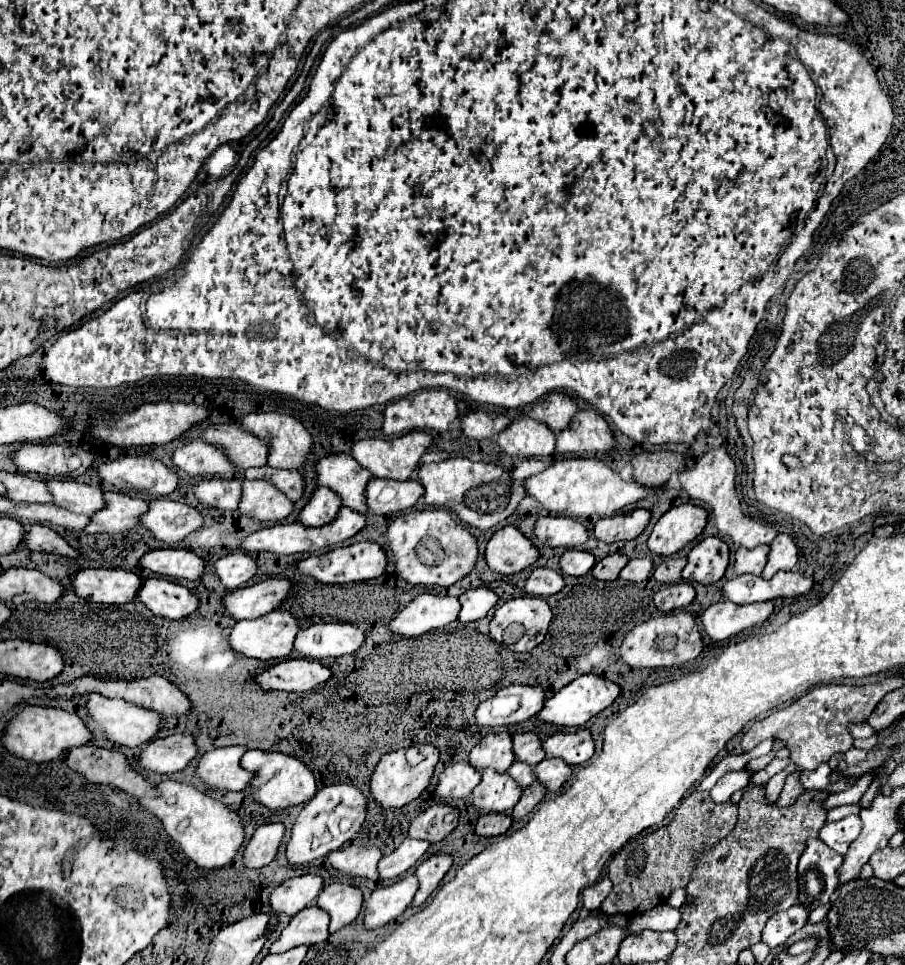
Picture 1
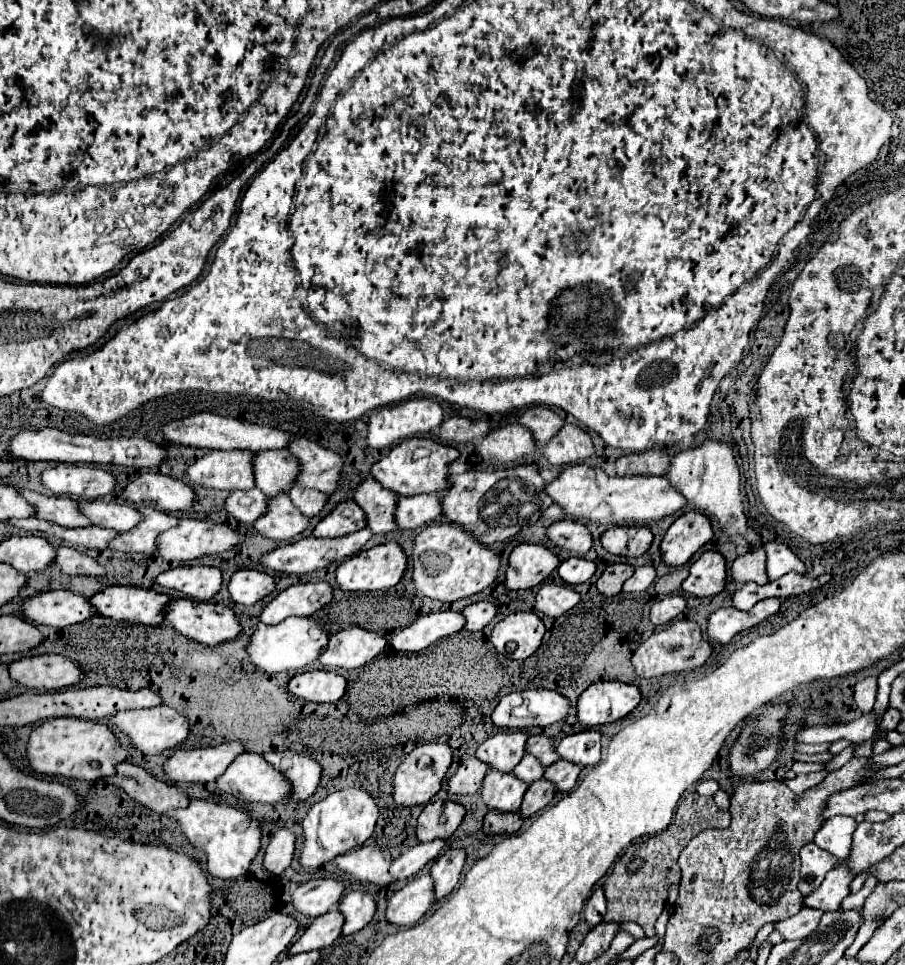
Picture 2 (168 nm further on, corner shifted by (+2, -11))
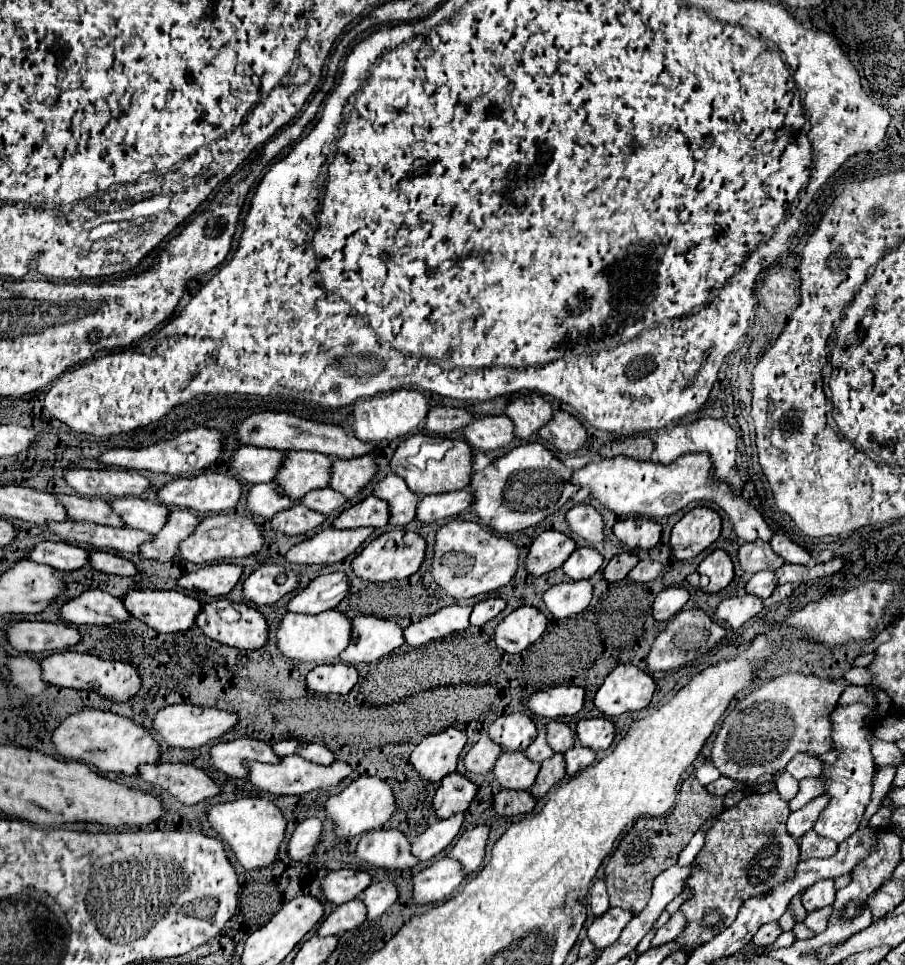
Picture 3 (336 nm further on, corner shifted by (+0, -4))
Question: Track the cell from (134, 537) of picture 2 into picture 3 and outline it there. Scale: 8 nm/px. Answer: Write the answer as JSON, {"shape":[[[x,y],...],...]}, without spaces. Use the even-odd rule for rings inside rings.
{"shape":[[[173,510],[169,514],[167,524],[161,528],[159,534],[155,534],[153,542],[145,542],[141,546],[141,556],[153,558],[159,562],[169,562],[177,556],[179,542],[187,538],[201,522],[201,516],[189,512],[189,510]]]}

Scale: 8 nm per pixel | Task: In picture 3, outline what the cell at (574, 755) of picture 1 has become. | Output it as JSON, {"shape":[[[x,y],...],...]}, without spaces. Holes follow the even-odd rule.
{"shape":[[[589,718],[577,722],[577,740],[599,752],[607,750],[615,738],[615,724],[609,718]]]}

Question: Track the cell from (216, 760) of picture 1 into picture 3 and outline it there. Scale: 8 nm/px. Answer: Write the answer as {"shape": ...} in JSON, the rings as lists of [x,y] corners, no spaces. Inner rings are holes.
{"shape":[[[291,754],[291,756],[283,758],[279,764],[249,762],[249,768],[251,768],[249,782],[253,786],[257,786],[259,790],[265,790],[265,792],[271,792],[271,794],[279,794],[279,796],[307,794],[313,790],[327,790],[331,786],[337,786],[341,780],[345,780],[353,774],[353,768],[343,760],[335,760],[331,766],[321,766],[321,764],[315,764],[315,762],[301,758],[299,754]]]}

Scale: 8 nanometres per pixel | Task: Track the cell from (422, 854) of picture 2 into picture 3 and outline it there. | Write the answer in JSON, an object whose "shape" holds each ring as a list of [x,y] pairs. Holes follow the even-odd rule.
{"shape":[[[463,812],[435,822],[413,842],[413,854],[423,862],[431,860],[433,856],[443,852],[455,840],[455,836],[463,828],[463,822],[465,822]]]}

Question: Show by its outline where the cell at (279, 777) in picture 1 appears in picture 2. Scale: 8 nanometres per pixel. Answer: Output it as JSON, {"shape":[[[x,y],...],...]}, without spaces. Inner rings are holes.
{"shape":[[[285,751],[285,753],[265,753],[263,759],[267,759],[267,763],[273,765],[273,769],[277,769],[287,777],[291,785],[291,793],[287,797],[289,801],[305,801],[315,793],[321,777],[321,767],[311,757]]]}

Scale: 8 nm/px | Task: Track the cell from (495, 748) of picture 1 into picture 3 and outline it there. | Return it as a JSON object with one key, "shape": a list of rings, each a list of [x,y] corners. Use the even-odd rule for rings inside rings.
{"shape":[[[513,712],[507,716],[497,718],[491,726],[489,726],[489,736],[491,740],[495,740],[497,744],[503,746],[503,750],[525,750],[537,736],[537,726],[535,722],[525,714],[525,712]]]}

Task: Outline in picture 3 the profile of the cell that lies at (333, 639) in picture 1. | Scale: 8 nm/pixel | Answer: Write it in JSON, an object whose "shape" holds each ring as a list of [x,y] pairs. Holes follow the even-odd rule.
{"shape":[[[377,616],[353,618],[353,640],[341,654],[341,662],[373,662],[403,646],[403,628],[395,620]]]}

